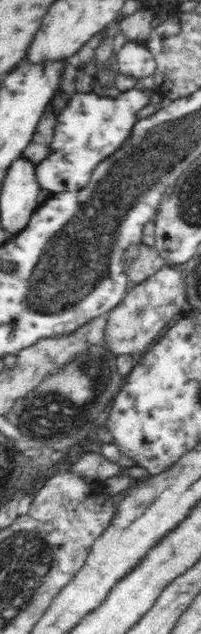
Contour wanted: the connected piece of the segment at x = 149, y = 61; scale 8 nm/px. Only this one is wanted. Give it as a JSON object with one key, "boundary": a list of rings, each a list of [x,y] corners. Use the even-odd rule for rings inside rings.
{"boundary":[[[129,41],[119,43],[113,53],[117,59],[114,71],[141,79],[152,75],[157,68],[153,55],[144,46]]]}

